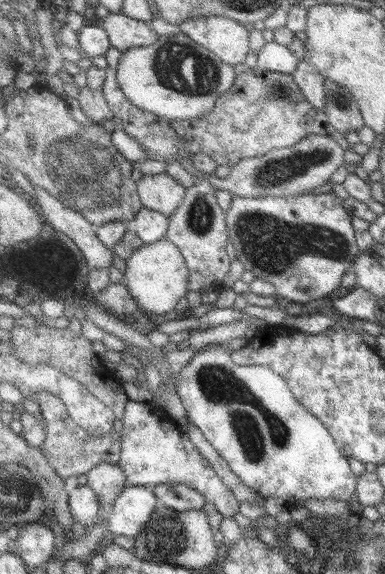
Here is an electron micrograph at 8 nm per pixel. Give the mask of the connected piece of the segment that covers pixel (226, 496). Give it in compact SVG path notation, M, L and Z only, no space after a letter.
M129 402L121 431L122 452L118 466L128 477L126 486L155 487L159 484L183 484L200 492L223 516L240 512L240 502L233 491L217 475L207 458L197 450L180 425L152 403Z

